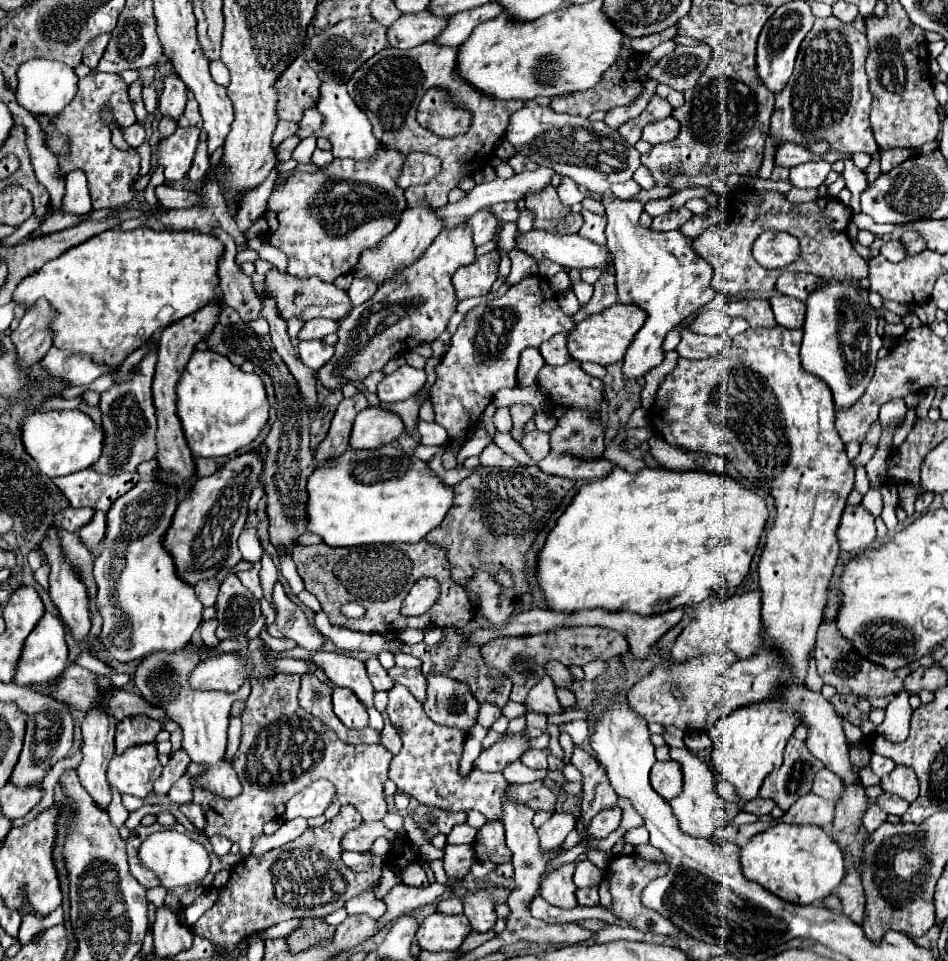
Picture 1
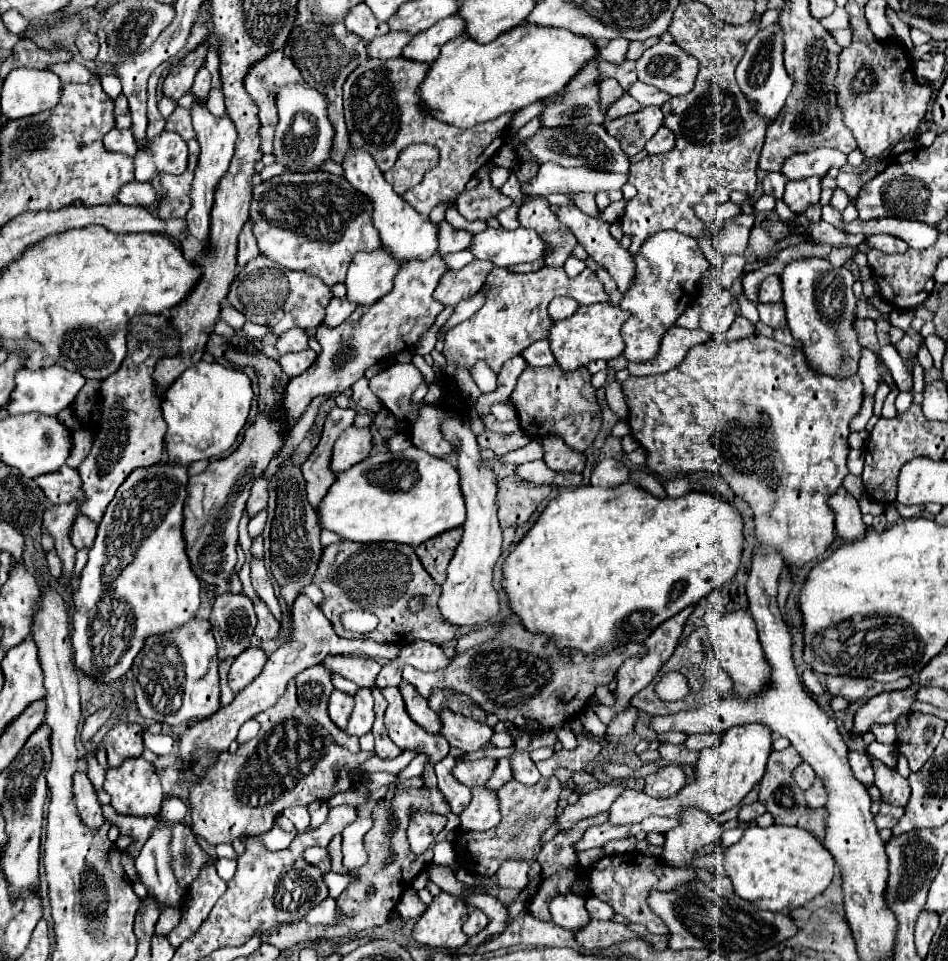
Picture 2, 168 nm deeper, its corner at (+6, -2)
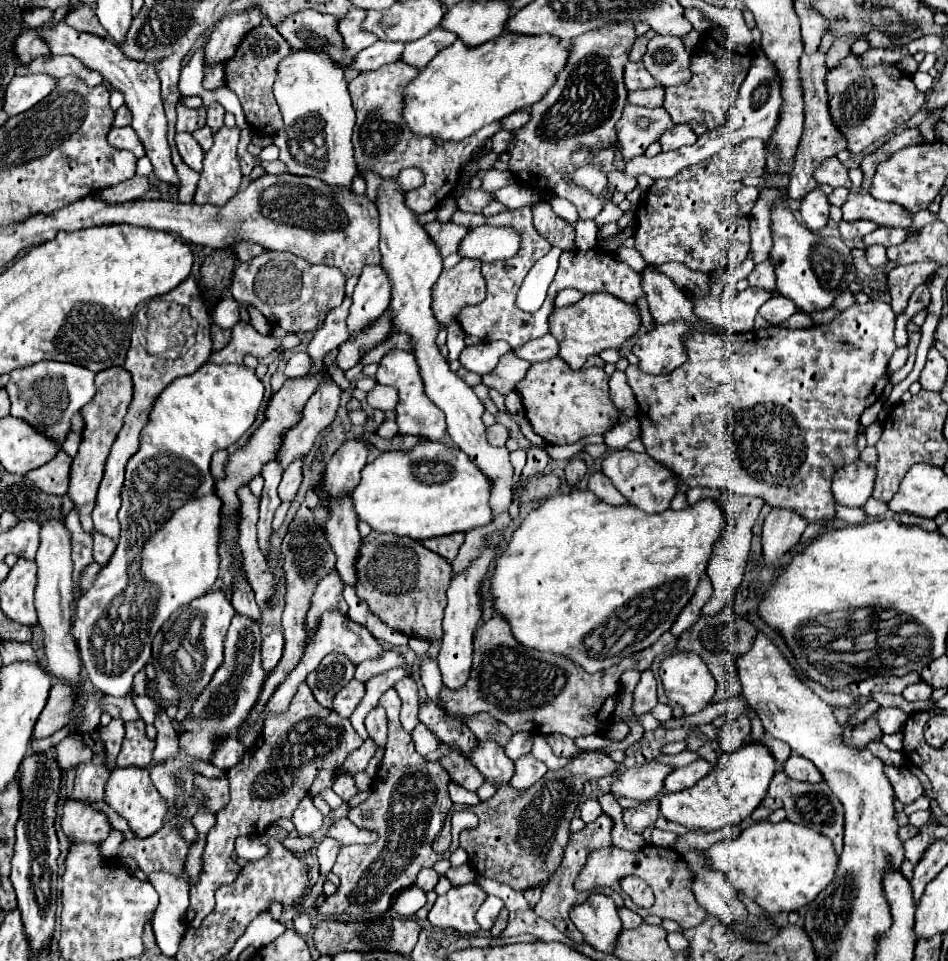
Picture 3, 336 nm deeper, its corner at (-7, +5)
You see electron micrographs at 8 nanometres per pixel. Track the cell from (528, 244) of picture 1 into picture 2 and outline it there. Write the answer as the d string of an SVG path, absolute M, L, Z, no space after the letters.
M487 228L473 236L473 244L469 248L475 258L491 260L495 266L511 266L521 262L535 262L545 258L545 252L551 250L535 230L517 228L517 230L495 230Z

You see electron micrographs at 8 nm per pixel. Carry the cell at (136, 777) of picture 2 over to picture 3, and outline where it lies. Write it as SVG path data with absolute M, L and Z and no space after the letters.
M116 767L106 783L106 799L104 799L120 817L124 817L136 837L148 837L154 835L162 825L164 817L168 815L168 805L162 799L162 795L156 791L156 787L150 781L148 769L138 767Z

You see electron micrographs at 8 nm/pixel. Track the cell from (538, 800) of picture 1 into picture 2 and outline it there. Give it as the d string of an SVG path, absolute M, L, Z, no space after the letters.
M555 776L541 778L535 786L523 786L521 782L515 780L503 784L497 792L503 814L499 826L487 832L459 832L459 836L455 838L457 862L461 864L461 868L471 874L493 874L507 858L533 860L541 850L539 846L541 834L551 826L551 822L557 816L555 808L559 792L561 792L561 782Z

